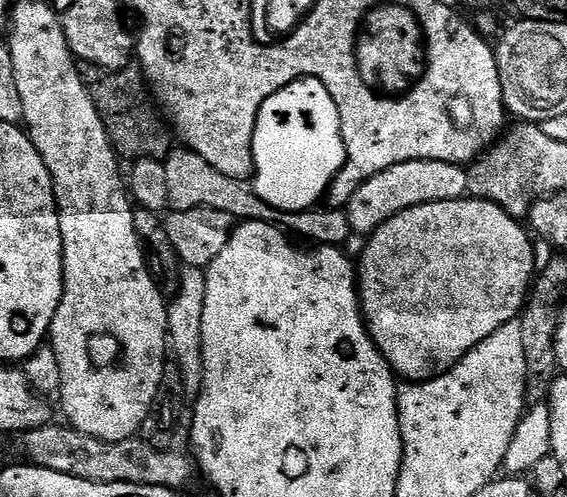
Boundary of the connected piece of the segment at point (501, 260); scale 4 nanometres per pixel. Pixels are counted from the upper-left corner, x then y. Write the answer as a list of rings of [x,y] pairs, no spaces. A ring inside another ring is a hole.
[[[463,198],[428,202],[404,210],[387,224],[382,224],[369,237],[370,245],[366,248],[366,272],[364,268],[364,315],[374,339],[379,342],[379,347],[399,377],[407,376],[407,381],[421,382],[443,376],[445,372],[456,367],[476,346],[480,346],[484,338],[496,334],[496,330],[500,330],[500,326],[504,326],[510,320],[519,319],[536,280],[536,267],[534,268],[534,244],[530,241],[531,233],[518,224],[521,224],[519,217],[507,211],[501,203],[485,198]]]

